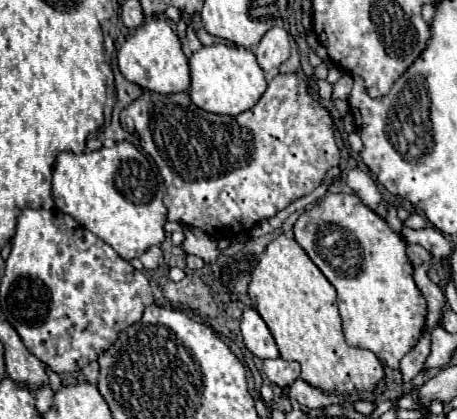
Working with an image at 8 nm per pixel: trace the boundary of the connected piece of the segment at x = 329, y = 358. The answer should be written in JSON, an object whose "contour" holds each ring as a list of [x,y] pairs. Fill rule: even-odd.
{"contour":[[[278,235],[266,247],[258,267],[252,273],[248,295],[252,299],[252,305],[258,309],[260,317],[266,321],[268,329],[272,331],[274,341],[280,351],[280,357],[288,359],[288,361],[298,361],[300,369],[302,369],[300,379],[306,381],[308,385],[322,389],[326,393],[334,393],[334,395],[354,395],[354,393],[374,391],[374,387],[382,381],[384,367],[378,361],[378,357],[370,351],[350,347],[344,341],[342,321],[340,321],[338,307],[336,307],[336,289],[322,275],[322,271],[310,261],[310,257],[304,253],[304,249],[294,241],[294,237]]]}

